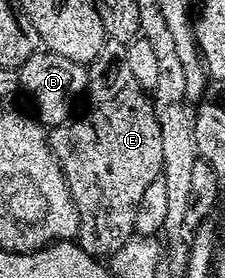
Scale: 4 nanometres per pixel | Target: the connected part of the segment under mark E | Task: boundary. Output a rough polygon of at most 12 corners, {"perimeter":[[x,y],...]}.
{"perimeter":[[106,40],[85,114],[48,130],[79,211],[108,259],[162,176],[152,96]]}

